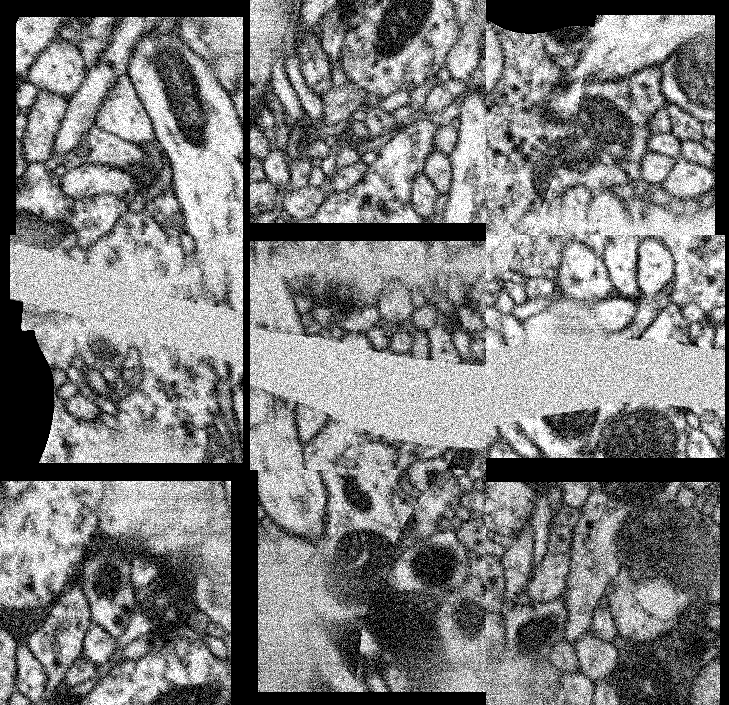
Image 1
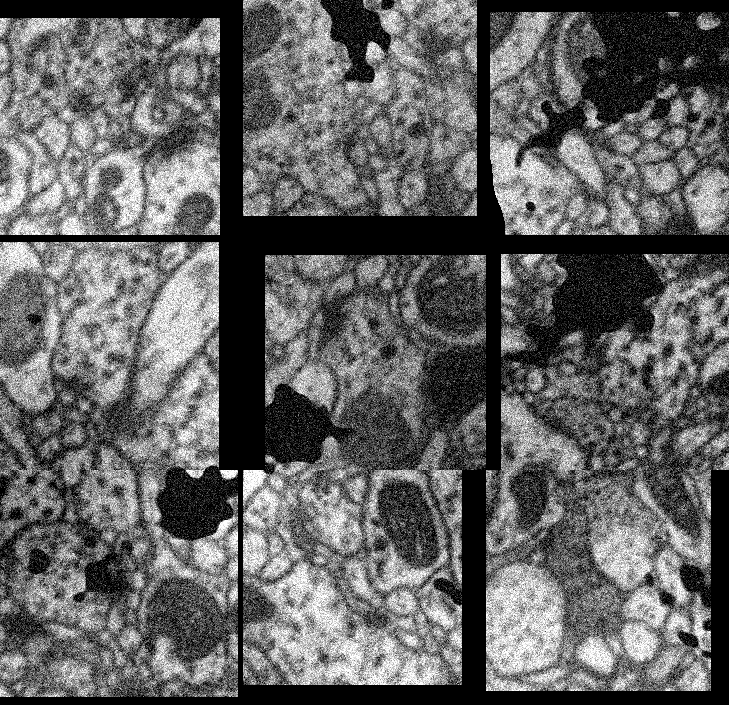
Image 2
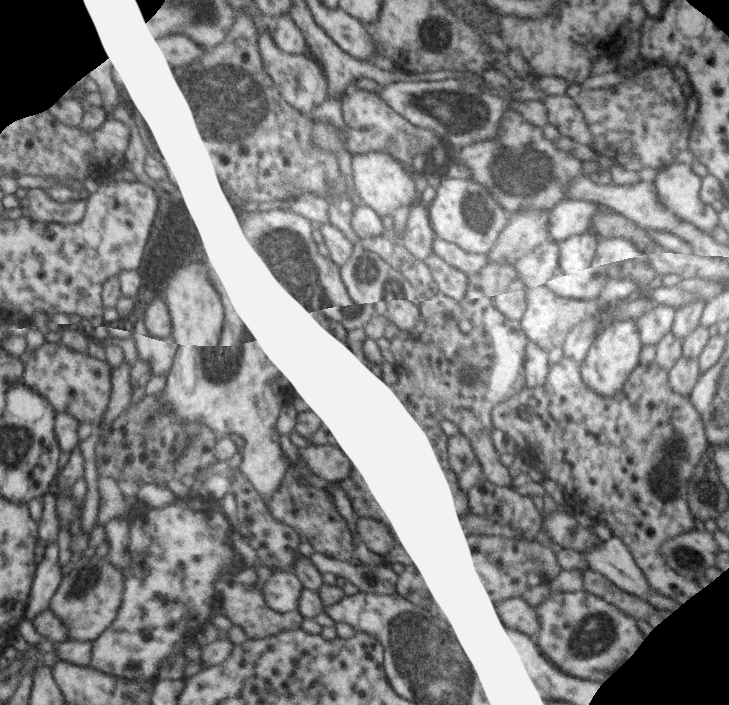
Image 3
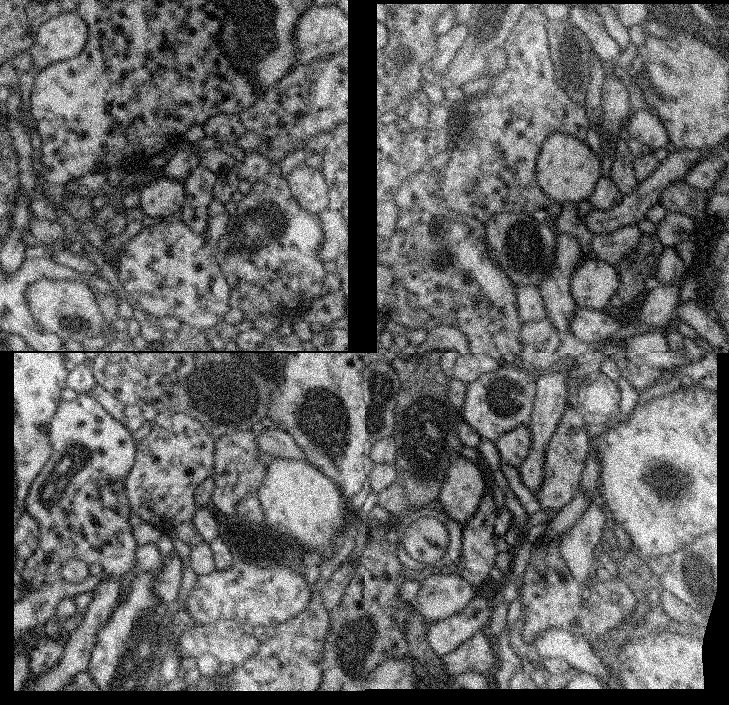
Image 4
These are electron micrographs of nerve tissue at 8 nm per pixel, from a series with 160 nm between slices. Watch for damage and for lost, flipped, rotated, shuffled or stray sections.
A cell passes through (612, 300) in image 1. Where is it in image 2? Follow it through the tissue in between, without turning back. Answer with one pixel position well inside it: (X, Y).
(208, 557)

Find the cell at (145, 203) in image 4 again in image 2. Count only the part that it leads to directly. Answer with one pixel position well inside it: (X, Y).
(73, 466)

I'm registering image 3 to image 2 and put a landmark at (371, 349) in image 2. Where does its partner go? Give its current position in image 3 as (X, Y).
(288, 167)

